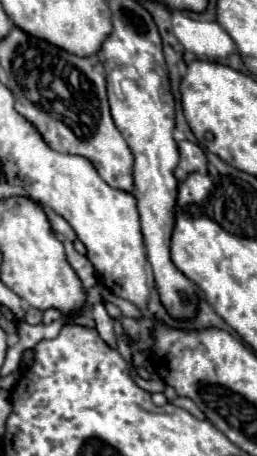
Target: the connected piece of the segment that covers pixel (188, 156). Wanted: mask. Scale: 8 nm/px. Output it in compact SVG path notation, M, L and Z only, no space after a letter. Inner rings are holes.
M178 141L178 151L180 151L180 163L174 169L174 177L178 181L182 181L188 173L200 171L200 173L208 173L206 169L206 155L204 151L190 141Z

